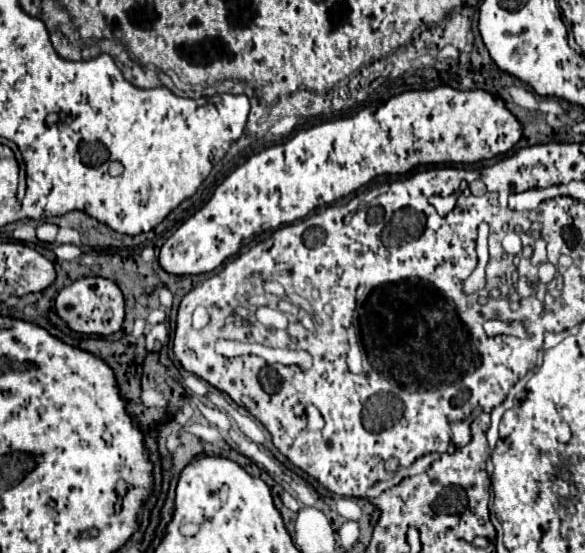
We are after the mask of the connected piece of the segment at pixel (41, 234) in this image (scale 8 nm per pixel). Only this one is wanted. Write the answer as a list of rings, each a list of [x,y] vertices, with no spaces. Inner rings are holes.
[[[50,222],[40,224],[36,228],[36,236],[38,236],[40,242],[50,242],[52,244],[56,240],[56,234],[58,234],[58,226],[56,224],[50,224]]]

